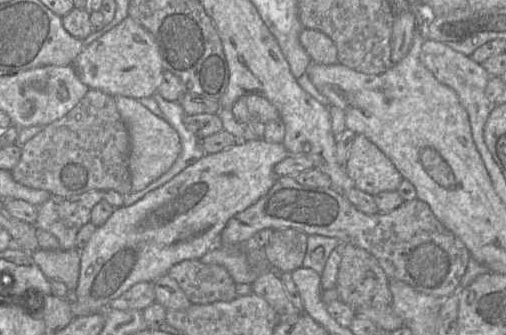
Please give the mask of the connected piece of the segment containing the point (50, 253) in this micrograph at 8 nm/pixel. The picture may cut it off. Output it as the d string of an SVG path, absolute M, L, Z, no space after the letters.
M37 249L31 253L34 262L48 279L56 279L66 284L73 292L80 274L80 251Z

